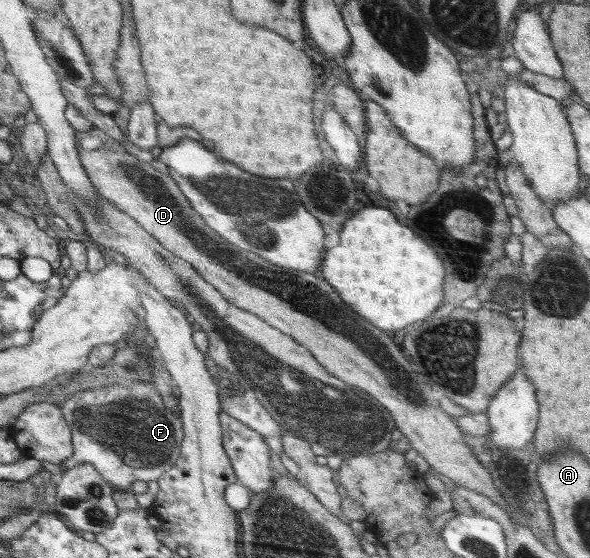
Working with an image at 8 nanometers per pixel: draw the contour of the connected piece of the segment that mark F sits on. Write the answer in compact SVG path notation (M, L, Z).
M151 383L136 385L109 385L108 387L92 387L88 391L75 393L59 405L68 425L71 426L71 442L73 454L63 461L63 469L72 469L82 464L92 464L102 478L114 489L129 490L134 482L158 481L178 459L183 440L181 419L168 409Z

